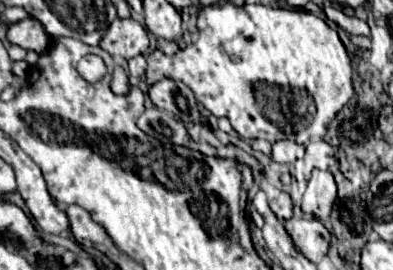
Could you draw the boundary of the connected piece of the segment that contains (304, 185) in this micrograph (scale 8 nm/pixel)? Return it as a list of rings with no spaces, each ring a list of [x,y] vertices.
[[[303,158],[296,159],[294,163],[290,163],[290,165],[286,165],[290,174],[292,175],[292,181],[294,181],[294,189],[296,191],[292,191],[292,193],[288,193],[293,202],[294,214],[301,215],[303,213],[310,213],[310,215],[314,215],[314,217],[318,217],[318,219],[322,219],[322,221],[326,221],[328,217],[330,217],[330,211],[332,211],[332,205],[334,205],[334,199],[336,199],[336,181],[334,181],[334,177],[332,177],[332,173],[329,170],[320,171],[318,168],[314,168],[311,172],[311,177],[307,182],[302,182],[293,177],[293,169],[298,164],[303,163]]]

